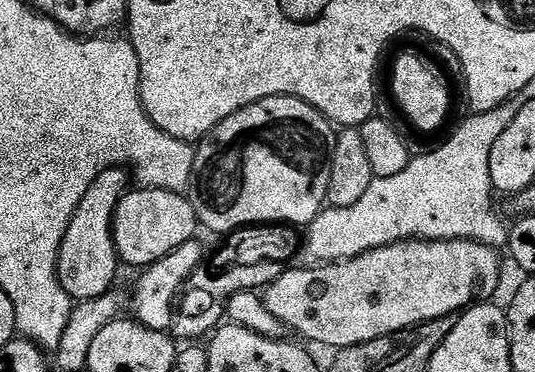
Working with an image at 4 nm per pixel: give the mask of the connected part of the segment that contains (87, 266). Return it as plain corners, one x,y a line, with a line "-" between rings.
124,167
112,168
99,174
99,178
91,182
91,190
87,190
79,210
75,210
71,218
71,226
63,238
57,273
67,294
74,301
99,299
114,287
113,279
117,276
119,257
117,243
113,241
113,216
117,213
122,196
130,188
131,176

